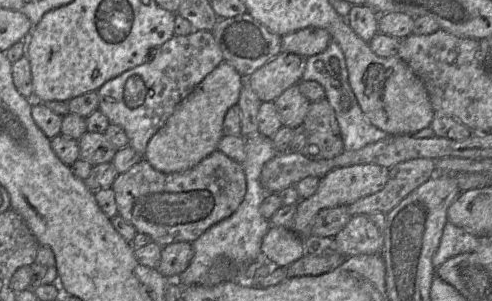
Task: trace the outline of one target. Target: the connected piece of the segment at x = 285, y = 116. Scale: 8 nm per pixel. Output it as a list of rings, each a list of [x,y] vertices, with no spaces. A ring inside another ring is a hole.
[[[298,84],[288,87],[273,101],[283,126],[295,128],[303,123],[310,101],[301,93]]]

